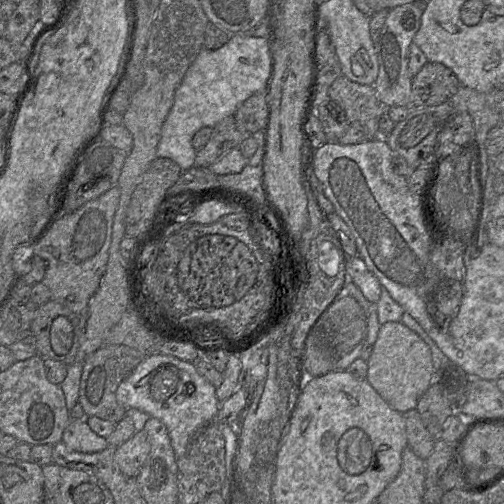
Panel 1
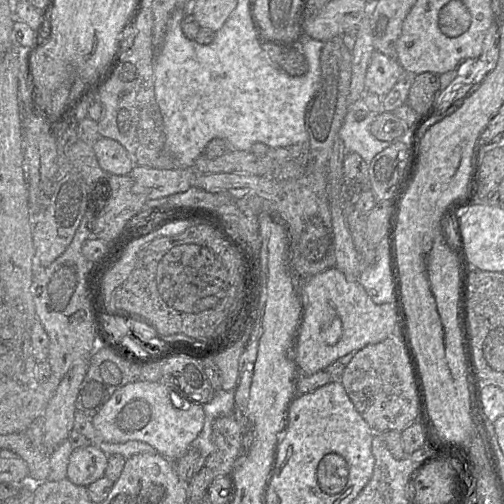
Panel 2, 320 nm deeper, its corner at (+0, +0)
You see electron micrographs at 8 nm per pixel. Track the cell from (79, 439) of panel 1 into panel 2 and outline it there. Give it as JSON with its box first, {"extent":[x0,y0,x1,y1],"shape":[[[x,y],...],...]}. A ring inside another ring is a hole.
{"extent":[67,445,108,487],"shape":[[[97,445],[73,449],[67,478],[76,485],[88,487],[105,476],[107,464],[108,456]]]}

